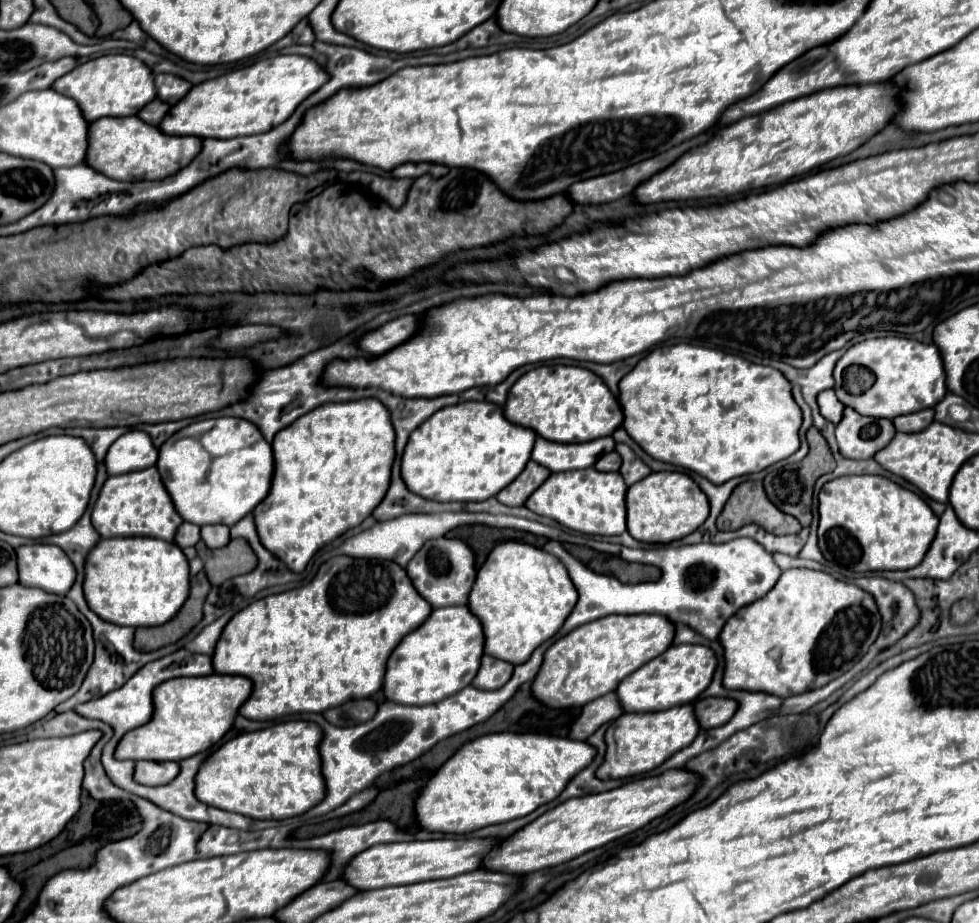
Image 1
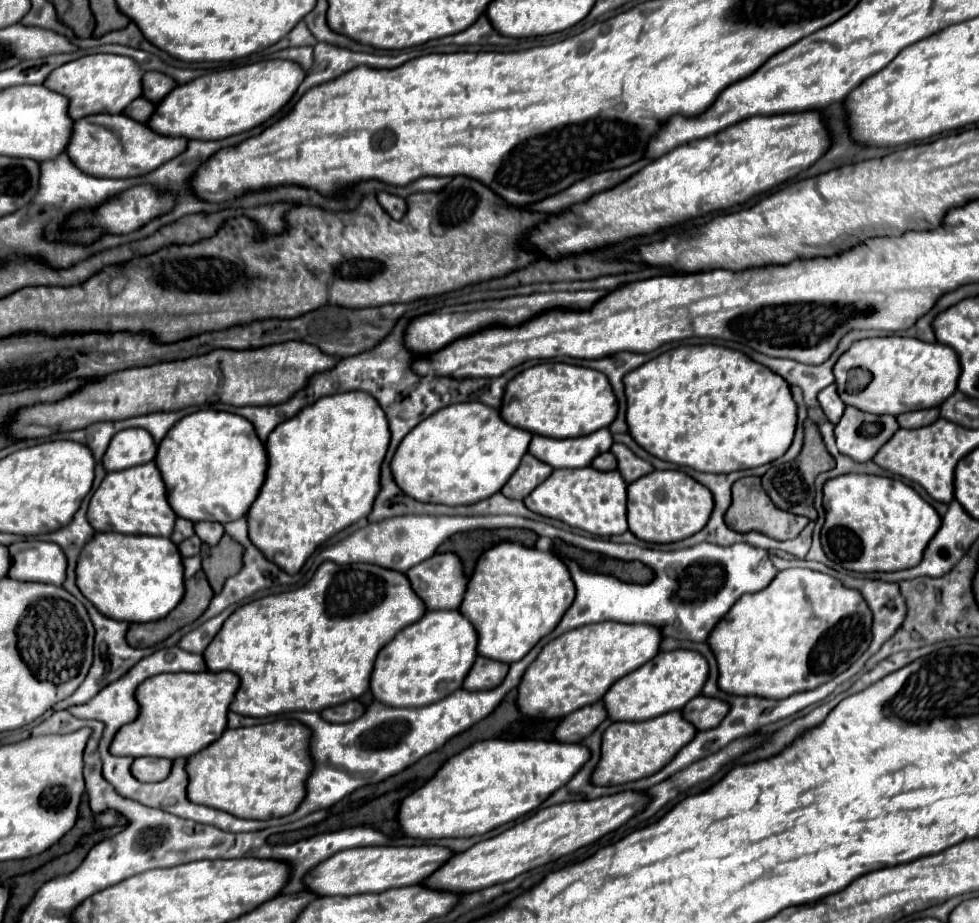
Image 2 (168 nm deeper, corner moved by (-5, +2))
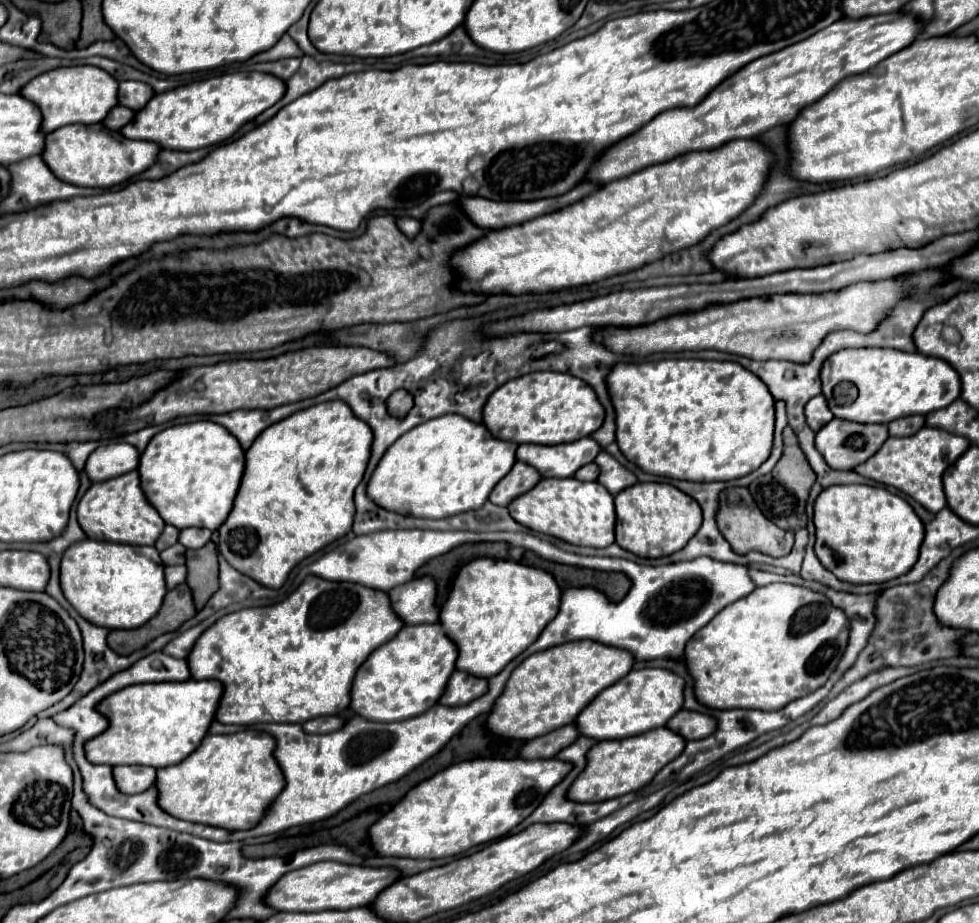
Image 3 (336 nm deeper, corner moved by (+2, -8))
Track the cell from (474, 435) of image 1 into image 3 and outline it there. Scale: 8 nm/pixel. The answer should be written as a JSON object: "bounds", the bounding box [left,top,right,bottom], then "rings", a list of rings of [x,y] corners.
{"bounds":[366,414,518,518],"rings":[[[446,414],[444,418],[424,422],[424,426],[416,426],[416,430],[400,436],[400,440],[390,446],[390,450],[382,456],[376,470],[372,472],[366,494],[380,508],[398,512],[402,516],[448,518],[464,510],[478,510],[488,500],[492,488],[506,476],[506,472],[516,462],[516,448],[518,446],[514,442],[504,442],[490,436],[484,424],[468,422],[468,418],[460,418],[456,414]]]}

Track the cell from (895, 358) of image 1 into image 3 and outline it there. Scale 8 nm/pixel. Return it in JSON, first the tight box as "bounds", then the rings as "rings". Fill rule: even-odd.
{"bounds":[820,348,960,424],"rings":[[[844,348],[828,356],[820,370],[822,394],[836,418],[862,422],[862,424],[888,424],[902,416],[940,410],[960,398],[960,378],[952,366],[940,358],[924,354],[908,354],[888,348]],[[840,382],[850,382],[858,388],[858,396],[852,404],[838,406],[834,400],[834,388]]]}

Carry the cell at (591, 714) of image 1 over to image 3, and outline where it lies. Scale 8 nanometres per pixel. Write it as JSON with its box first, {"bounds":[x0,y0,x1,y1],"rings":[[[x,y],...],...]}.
{"bounds":[518,724,578,760],"rings":[[[574,724],[562,726],[560,730],[554,730],[550,734],[544,734],[540,738],[534,738],[526,742],[518,750],[518,758],[524,760],[536,760],[536,758],[554,758],[564,746],[572,744],[578,738],[578,730]]]}

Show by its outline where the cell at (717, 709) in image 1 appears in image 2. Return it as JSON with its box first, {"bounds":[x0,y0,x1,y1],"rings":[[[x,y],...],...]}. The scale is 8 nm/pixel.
{"bounds":[683,696,731,730],"rings":[[[697,696],[683,708],[683,716],[697,728],[697,730],[711,730],[721,724],[727,716],[731,706],[719,698]]]}

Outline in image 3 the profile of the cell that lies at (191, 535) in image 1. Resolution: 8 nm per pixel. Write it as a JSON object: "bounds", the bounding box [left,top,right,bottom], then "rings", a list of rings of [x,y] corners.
{"bounds":[156,526,180,552],"rings":[[[166,526],[164,532],[160,534],[160,538],[156,540],[156,550],[162,552],[162,550],[166,550],[168,546],[174,546],[174,544],[178,542],[178,534],[180,534],[180,530],[178,530],[176,526]]]}

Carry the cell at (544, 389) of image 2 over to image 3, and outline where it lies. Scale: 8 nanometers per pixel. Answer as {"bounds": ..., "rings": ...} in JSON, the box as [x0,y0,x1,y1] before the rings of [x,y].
{"bounds":[482,372,604,444],"rings":[[[530,372],[508,380],[490,394],[482,412],[482,424],[494,438],[524,444],[562,444],[590,436],[604,422],[604,408],[596,392],[572,374]]]}

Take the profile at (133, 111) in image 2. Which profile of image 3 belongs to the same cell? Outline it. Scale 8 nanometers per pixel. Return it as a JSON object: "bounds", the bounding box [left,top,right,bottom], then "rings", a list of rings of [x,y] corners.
{"bounds":[102,106,134,130],"rings":[[[114,106],[110,112],[108,112],[108,116],[102,120],[102,124],[108,128],[108,130],[120,130],[122,126],[126,126],[130,120],[132,120],[132,116],[134,116],[134,112],[132,110],[128,110],[128,108],[124,108],[124,106]]]}

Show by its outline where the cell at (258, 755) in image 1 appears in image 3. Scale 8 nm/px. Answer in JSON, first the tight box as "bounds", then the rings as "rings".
{"bounds":[158,730,284,830],"rings":[[[258,730],[206,736],[184,762],[158,768],[158,806],[180,820],[226,830],[254,828],[270,802],[282,792],[284,776],[272,756],[274,738]]]}

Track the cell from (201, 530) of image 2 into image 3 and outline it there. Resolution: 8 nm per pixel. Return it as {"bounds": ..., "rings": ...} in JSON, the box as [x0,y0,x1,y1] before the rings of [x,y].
{"bounds":[180,528,212,548],"rings":[[[184,528],[180,530],[180,544],[184,544],[186,548],[200,548],[210,540],[212,532],[208,528]]]}

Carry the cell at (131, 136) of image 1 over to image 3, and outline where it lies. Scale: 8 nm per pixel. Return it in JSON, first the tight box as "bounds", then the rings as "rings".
{"bounds":[42,124,160,188],"rings":[[[68,124],[46,134],[42,160],[64,182],[76,182],[76,186],[90,188],[110,188],[112,184],[122,184],[150,168],[156,162],[158,152],[160,148],[154,142],[128,140],[118,132],[106,130],[102,124]]]}

